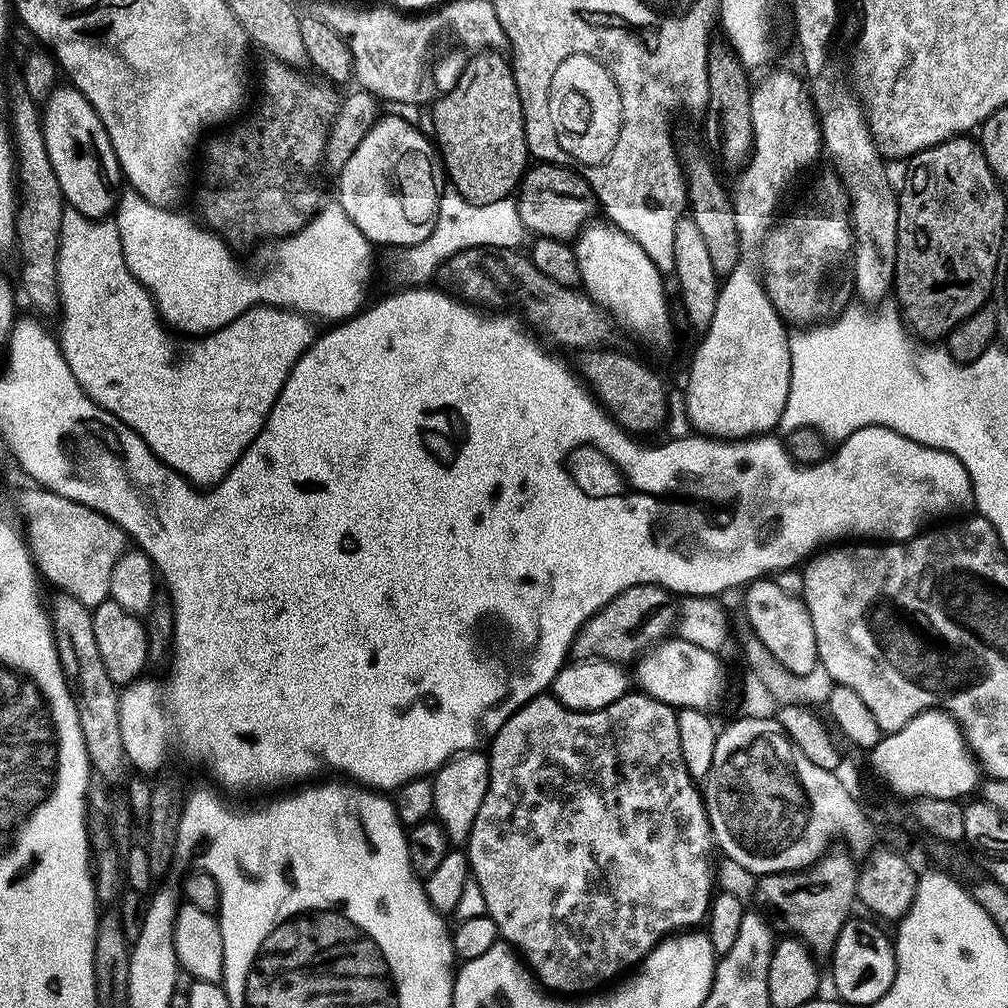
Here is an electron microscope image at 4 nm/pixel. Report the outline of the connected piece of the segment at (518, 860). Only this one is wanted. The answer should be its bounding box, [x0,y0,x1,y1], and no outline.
[466,690,714,993]

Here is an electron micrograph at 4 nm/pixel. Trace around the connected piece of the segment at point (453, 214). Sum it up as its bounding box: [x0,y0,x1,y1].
[396,187,526,286]

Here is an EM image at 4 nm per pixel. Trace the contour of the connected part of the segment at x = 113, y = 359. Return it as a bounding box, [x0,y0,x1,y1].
[56,207,318,490]

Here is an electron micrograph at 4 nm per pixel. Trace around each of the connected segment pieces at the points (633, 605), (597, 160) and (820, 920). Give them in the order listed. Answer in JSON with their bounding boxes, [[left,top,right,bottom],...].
[[569,584,678,664],[550,54,622,168],[756,851,858,958]]

